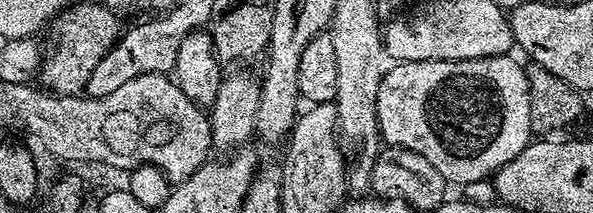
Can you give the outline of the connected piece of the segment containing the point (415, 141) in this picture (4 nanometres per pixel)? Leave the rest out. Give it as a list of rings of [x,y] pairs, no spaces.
[[[512,55],[504,56],[484,56],[483,58],[471,58],[470,60],[420,60],[419,62],[411,62],[410,60],[401,60],[400,62],[386,71],[385,76],[381,80],[379,86],[379,98],[377,99],[377,127],[379,136],[386,145],[395,148],[406,148],[407,150],[415,150],[422,152],[427,158],[427,162],[431,162],[431,166],[435,166],[435,170],[439,170],[439,174],[443,174],[443,178],[450,184],[458,184],[464,186],[469,183],[479,182],[480,180],[488,180],[493,173],[498,172],[503,166],[507,166],[507,162],[511,162],[511,158],[515,158],[515,154],[519,154],[534,139],[533,123],[531,122],[531,94],[529,93],[529,83],[527,82],[527,74],[523,64],[517,60],[512,60]]]

